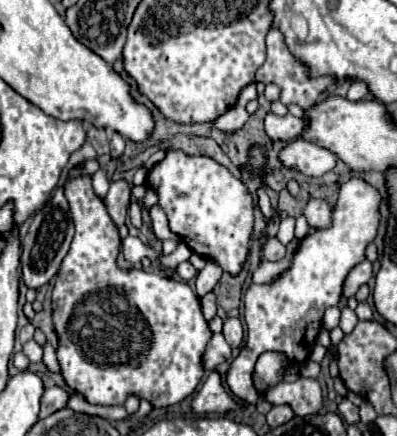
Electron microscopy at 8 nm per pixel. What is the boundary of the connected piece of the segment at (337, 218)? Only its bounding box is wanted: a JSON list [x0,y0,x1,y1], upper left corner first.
[226,178,380,404]

